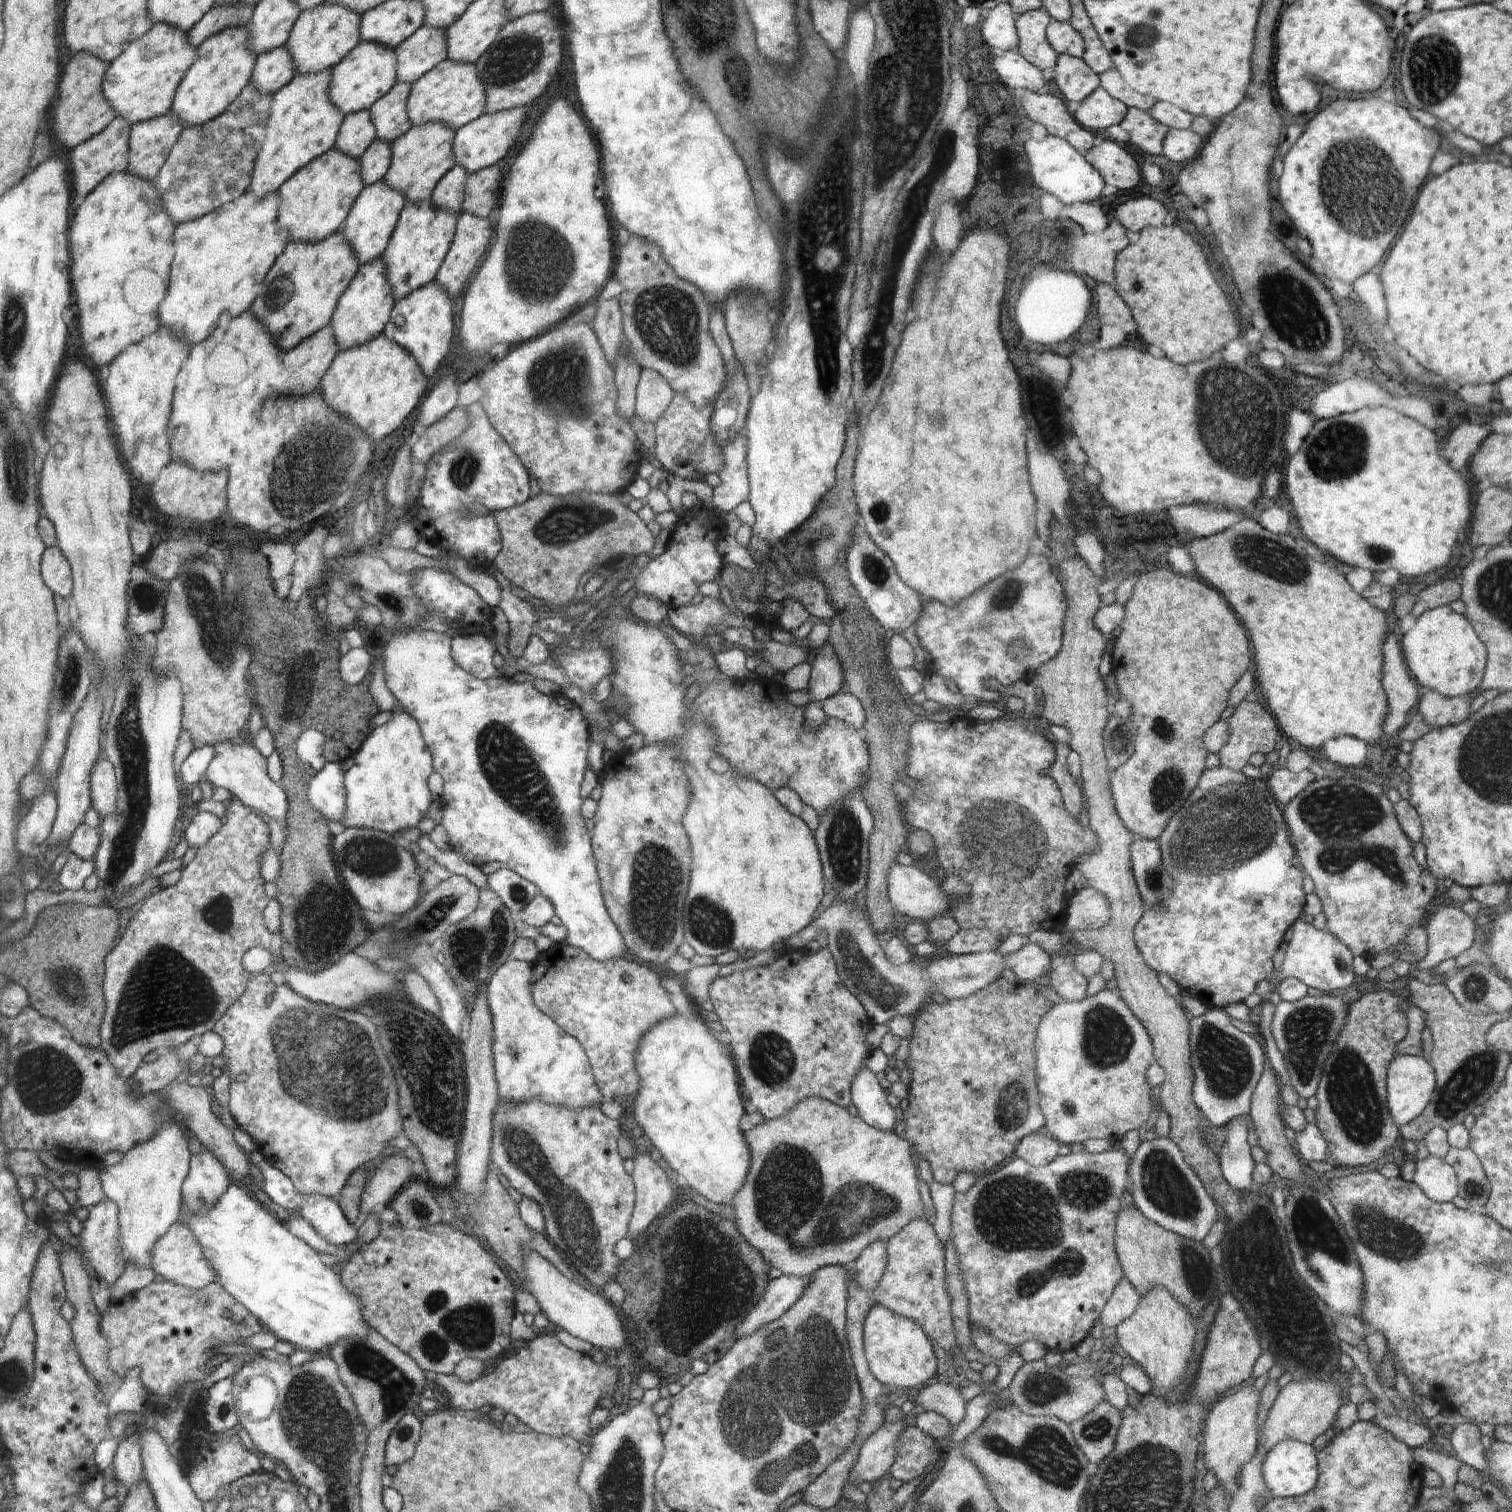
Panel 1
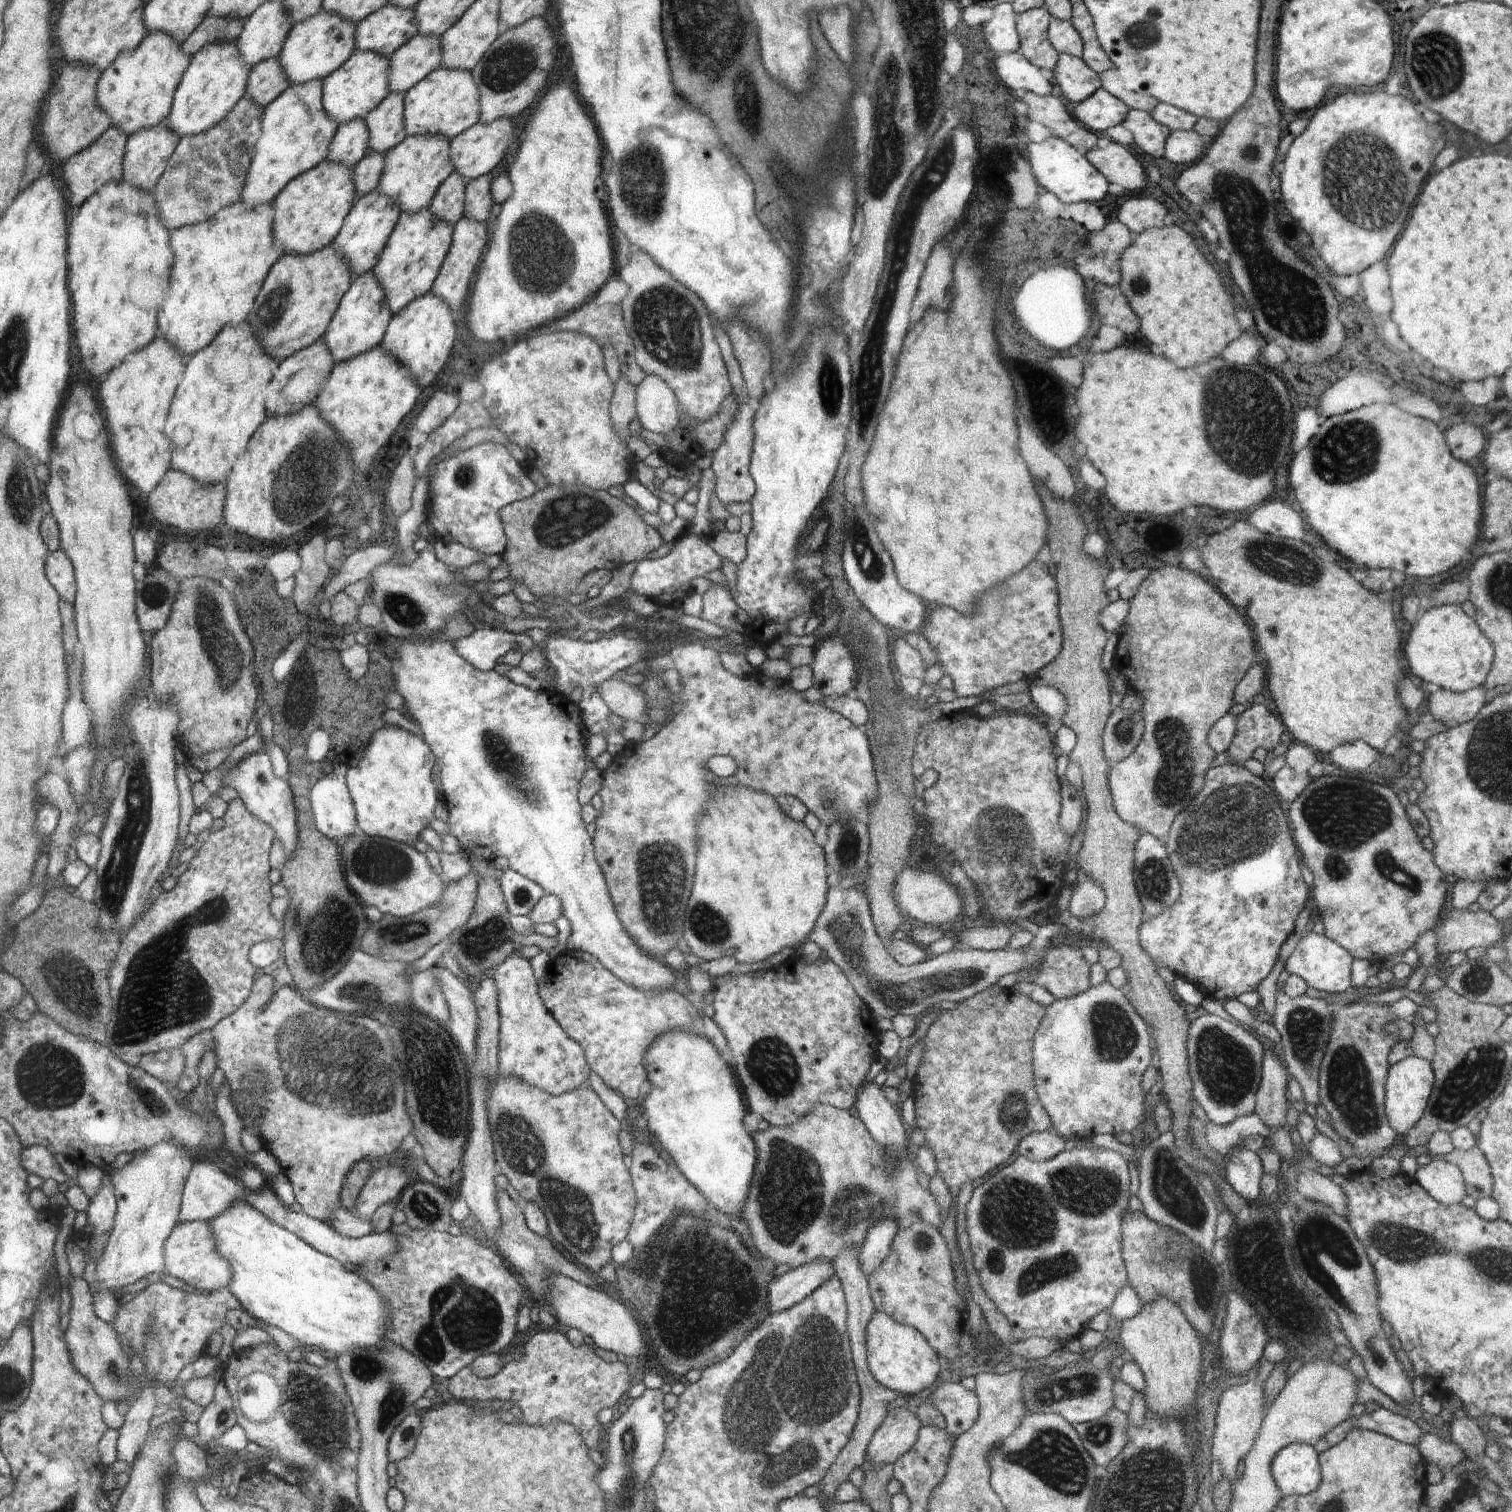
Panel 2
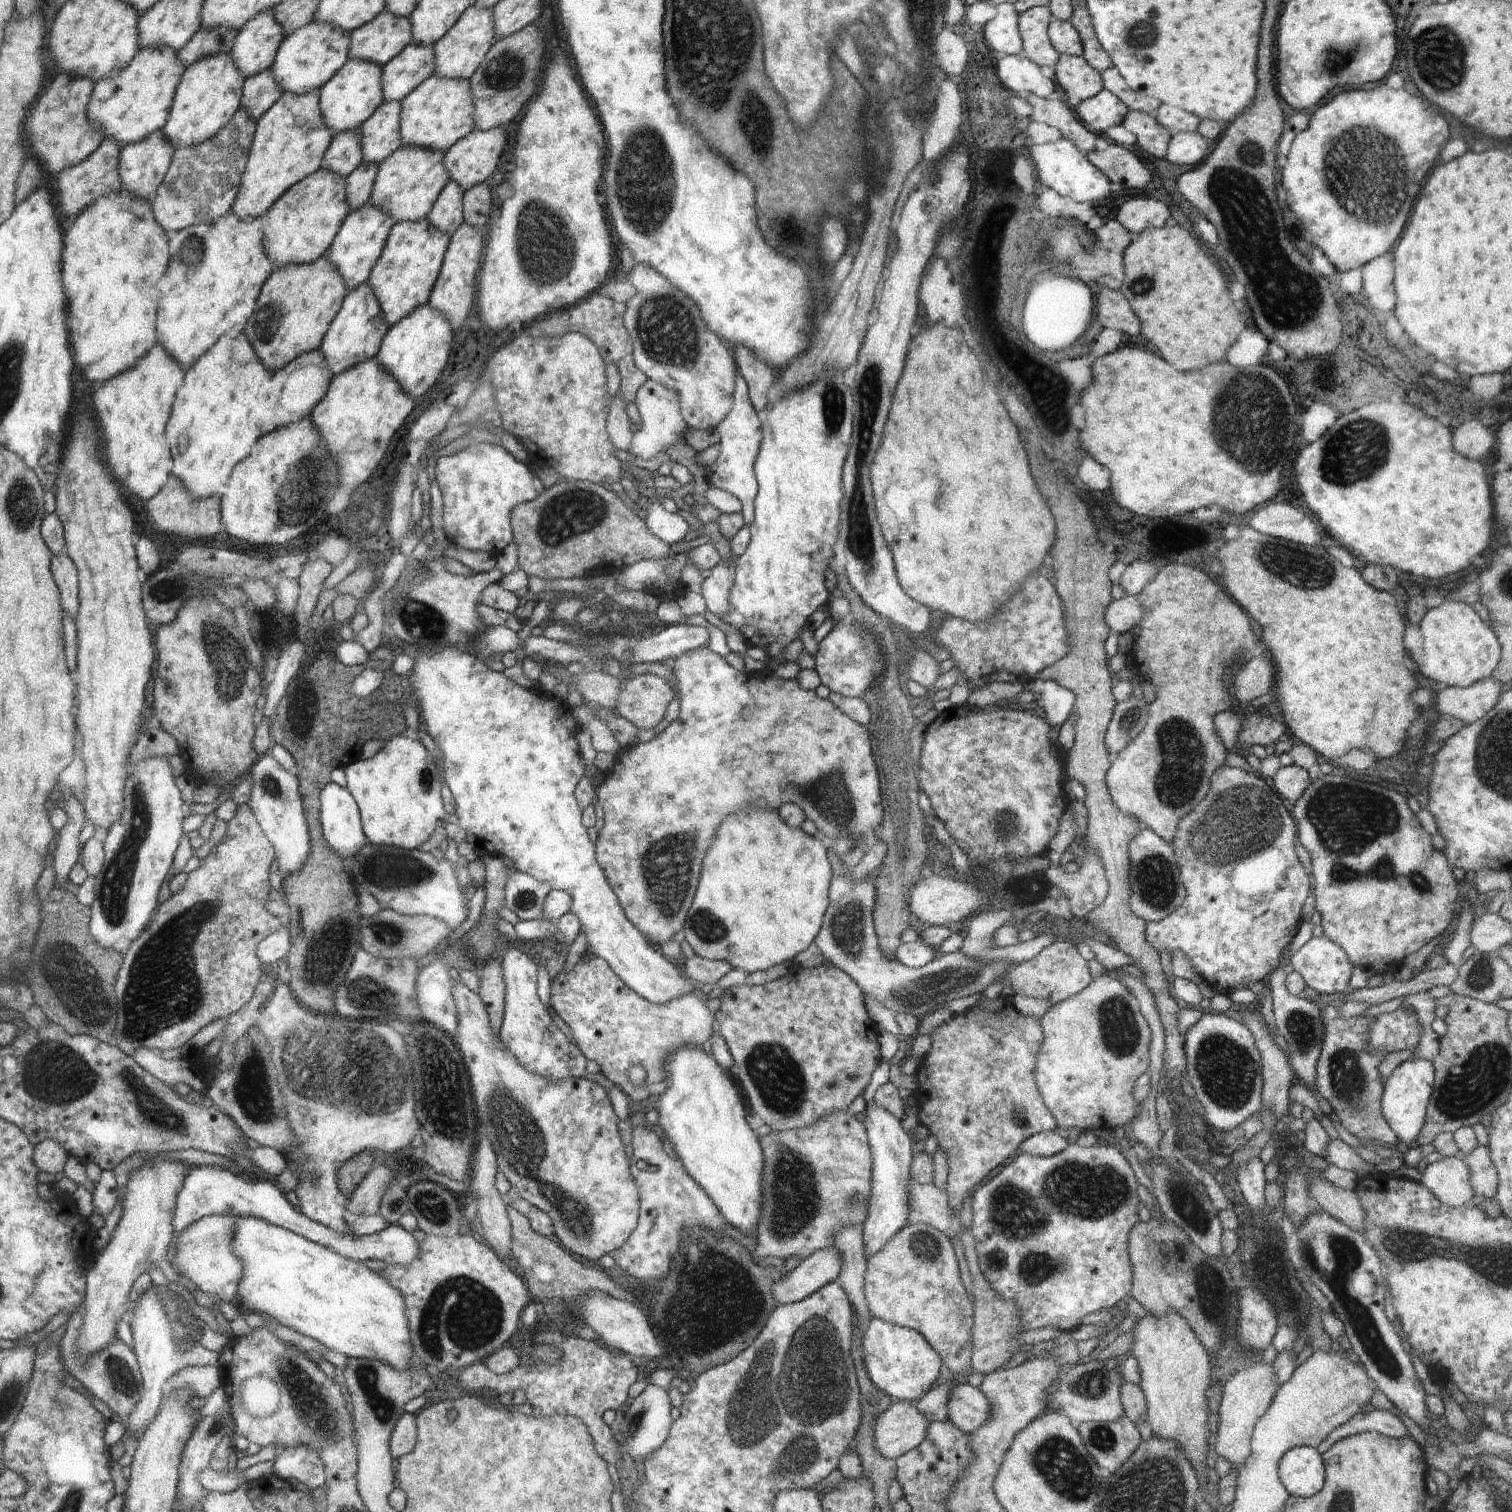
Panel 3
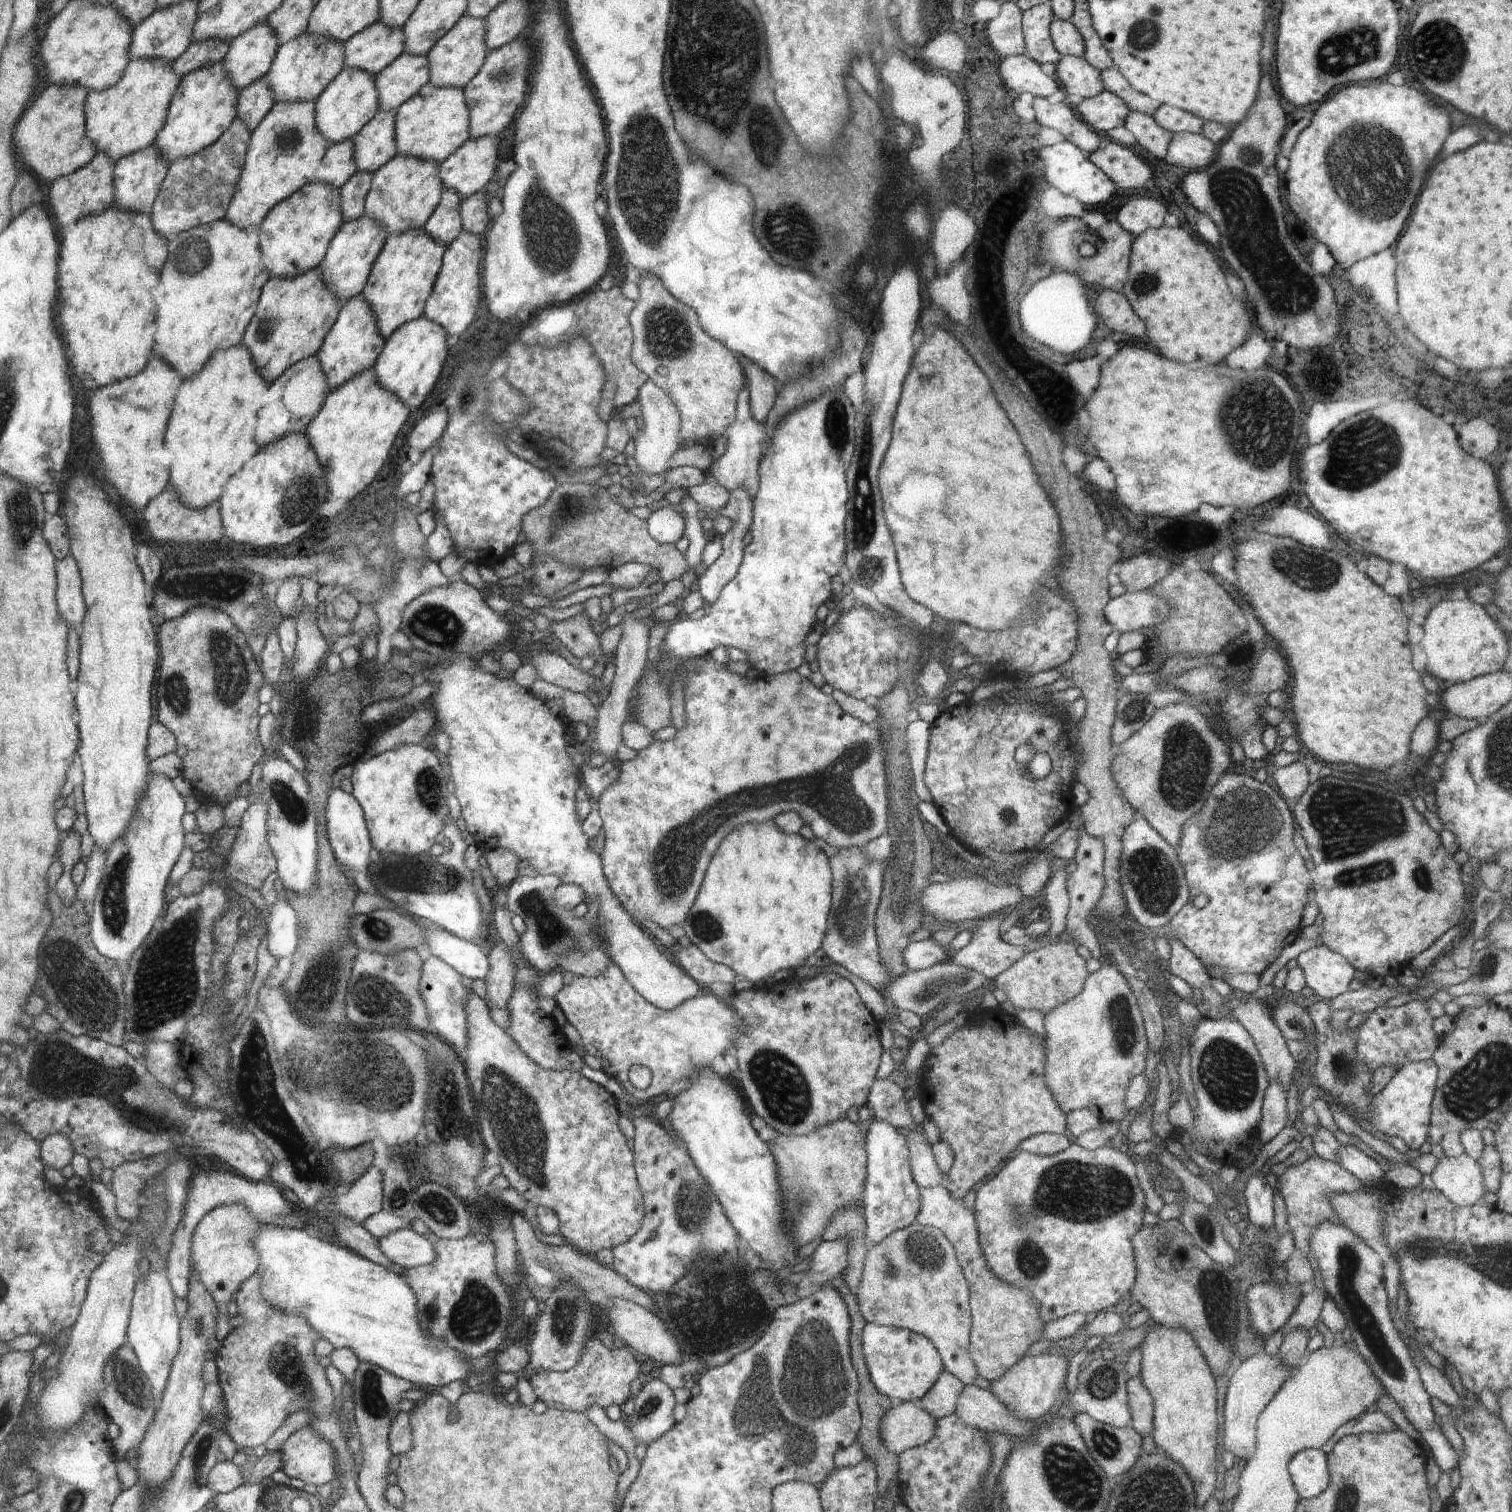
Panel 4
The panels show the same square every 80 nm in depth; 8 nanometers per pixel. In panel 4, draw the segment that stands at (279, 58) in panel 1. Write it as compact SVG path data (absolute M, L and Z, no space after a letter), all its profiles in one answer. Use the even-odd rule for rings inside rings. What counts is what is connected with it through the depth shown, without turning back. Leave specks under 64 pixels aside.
M267 75L240 90L237 118L249 129L255 128L275 105L274 91Z

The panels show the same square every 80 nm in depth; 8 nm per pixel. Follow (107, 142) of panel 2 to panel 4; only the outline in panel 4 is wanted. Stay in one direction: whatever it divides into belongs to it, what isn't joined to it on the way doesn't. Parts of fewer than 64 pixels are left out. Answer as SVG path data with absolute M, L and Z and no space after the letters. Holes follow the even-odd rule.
M98 151L96 158L85 167L62 175L51 184L50 204L54 208L54 214L58 219L60 227L67 228L76 224L77 220L85 216L98 214L114 204L115 200L115 174L116 160L107 152Z

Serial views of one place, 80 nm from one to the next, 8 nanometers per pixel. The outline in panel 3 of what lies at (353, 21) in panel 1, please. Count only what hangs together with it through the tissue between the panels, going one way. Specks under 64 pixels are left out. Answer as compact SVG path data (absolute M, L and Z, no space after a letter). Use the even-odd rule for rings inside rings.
M314 20L308 26L287 34L271 68L280 81L283 93L304 95L324 86L350 59L350 42L352 36L347 30Z

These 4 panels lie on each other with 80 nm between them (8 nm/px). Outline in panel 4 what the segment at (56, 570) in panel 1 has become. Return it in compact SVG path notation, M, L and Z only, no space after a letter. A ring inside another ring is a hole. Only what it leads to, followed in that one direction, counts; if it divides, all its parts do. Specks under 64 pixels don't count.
M71 554L57 562L59 612L70 627L81 626L88 605L82 592L81 569Z

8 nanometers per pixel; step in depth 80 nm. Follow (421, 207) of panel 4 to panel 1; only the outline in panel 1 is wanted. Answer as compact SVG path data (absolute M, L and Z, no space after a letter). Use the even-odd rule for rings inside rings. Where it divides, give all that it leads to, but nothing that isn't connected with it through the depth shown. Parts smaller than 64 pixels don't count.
M446 123L413 125L409 132L390 143L391 163L384 182L403 193L406 202L431 199L438 182L457 164L454 138L456 130Z

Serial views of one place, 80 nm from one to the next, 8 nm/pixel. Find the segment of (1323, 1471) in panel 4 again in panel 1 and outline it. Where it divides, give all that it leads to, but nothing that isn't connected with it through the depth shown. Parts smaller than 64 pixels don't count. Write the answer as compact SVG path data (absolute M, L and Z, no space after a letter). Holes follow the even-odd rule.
M1286 1439L1267 1452L1263 1460L1262 1474L1271 1496L1292 1498L1306 1494L1314 1488L1319 1475L1315 1451L1310 1443Z

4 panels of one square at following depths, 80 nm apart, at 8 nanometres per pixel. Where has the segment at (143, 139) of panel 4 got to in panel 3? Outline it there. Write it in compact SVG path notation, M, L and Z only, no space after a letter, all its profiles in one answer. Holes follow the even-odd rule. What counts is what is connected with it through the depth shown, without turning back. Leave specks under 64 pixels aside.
M141 47L137 56L116 75L100 79L89 100L88 116L106 137L115 138L122 146L146 139L168 122L177 87L185 65L173 48Z

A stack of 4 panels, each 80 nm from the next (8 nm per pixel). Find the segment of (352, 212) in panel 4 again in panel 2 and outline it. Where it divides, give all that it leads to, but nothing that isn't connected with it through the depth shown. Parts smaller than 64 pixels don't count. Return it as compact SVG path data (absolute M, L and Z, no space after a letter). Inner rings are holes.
M368 150L366 156L361 158L352 170L352 180L355 189L361 196L377 188L385 167L385 154Z

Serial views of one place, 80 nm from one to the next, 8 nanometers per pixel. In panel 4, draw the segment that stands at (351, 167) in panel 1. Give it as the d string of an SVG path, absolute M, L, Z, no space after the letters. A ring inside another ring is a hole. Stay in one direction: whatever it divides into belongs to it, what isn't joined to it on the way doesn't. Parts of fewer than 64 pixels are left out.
M310 181L278 203L261 222L260 249L263 263L274 277L292 278L324 262L330 243L344 226L341 194L332 185Z

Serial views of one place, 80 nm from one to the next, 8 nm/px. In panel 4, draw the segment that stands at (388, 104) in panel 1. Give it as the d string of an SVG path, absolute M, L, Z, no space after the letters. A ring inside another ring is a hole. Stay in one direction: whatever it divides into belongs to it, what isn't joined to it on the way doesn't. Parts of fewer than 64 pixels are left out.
M397 109L389 111L379 110L377 114L374 115L374 118L369 120L369 122L352 137L355 150L354 158L358 171L376 172L397 155L396 116Z

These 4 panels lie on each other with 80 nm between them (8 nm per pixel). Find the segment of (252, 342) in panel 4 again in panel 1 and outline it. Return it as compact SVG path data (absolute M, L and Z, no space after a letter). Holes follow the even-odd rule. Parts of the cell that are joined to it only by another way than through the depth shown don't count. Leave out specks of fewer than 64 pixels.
M341 229L316 243L290 241L282 260L274 264L274 272L270 272L270 280L266 280L266 292L258 296L258 304L254 304L252 312L270 326L268 332L277 345L290 350L332 322L337 303L356 278L361 265Z

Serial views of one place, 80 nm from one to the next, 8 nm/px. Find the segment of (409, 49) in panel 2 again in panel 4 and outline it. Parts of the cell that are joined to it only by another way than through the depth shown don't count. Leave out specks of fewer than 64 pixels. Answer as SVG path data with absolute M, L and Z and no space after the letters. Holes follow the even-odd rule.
M404 53L376 75L380 110L397 109L417 95L429 82L430 64L427 55Z

